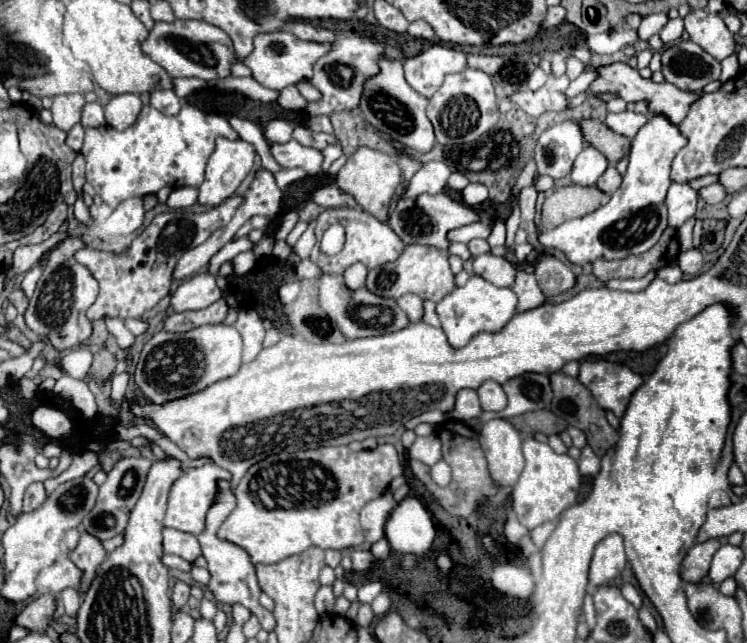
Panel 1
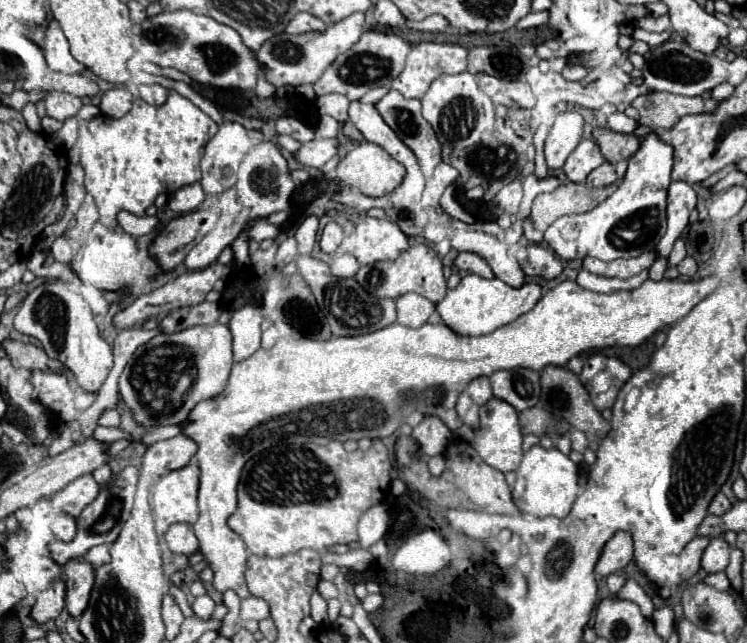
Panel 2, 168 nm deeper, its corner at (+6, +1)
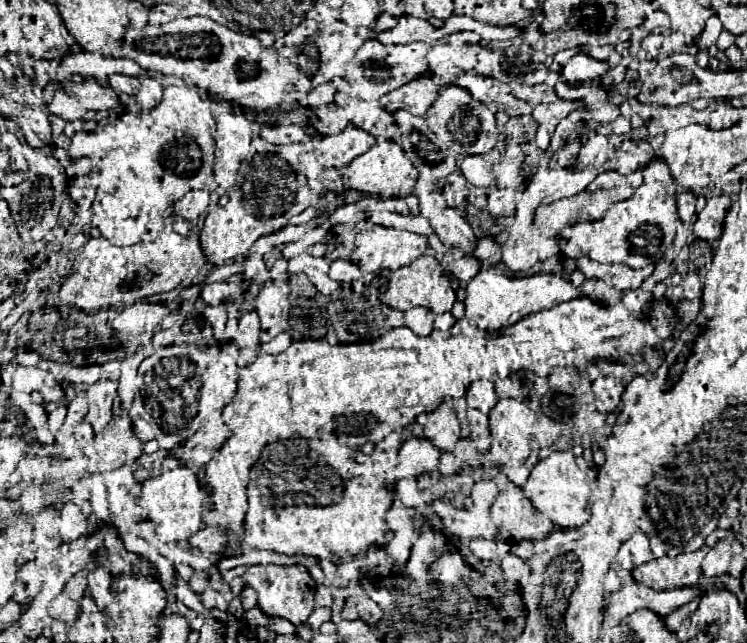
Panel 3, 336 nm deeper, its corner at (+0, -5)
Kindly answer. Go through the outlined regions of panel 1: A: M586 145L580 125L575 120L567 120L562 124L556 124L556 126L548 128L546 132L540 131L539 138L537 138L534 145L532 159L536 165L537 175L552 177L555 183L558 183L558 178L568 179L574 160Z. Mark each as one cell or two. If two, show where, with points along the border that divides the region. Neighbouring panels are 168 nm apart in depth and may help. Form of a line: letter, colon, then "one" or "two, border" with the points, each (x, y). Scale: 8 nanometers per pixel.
A: one

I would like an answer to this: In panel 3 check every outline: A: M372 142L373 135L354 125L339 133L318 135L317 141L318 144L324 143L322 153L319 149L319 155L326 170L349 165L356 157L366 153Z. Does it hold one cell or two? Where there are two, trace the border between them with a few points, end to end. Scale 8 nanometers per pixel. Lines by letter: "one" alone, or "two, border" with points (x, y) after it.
A: one

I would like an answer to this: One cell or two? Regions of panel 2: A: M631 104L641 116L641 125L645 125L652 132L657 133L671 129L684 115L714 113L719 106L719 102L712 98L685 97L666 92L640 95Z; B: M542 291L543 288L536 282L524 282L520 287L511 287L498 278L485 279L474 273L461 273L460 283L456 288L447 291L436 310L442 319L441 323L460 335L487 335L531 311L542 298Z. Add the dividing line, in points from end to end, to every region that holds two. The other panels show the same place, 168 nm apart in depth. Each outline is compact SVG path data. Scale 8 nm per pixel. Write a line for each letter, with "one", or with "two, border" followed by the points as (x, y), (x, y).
A: one
B: one

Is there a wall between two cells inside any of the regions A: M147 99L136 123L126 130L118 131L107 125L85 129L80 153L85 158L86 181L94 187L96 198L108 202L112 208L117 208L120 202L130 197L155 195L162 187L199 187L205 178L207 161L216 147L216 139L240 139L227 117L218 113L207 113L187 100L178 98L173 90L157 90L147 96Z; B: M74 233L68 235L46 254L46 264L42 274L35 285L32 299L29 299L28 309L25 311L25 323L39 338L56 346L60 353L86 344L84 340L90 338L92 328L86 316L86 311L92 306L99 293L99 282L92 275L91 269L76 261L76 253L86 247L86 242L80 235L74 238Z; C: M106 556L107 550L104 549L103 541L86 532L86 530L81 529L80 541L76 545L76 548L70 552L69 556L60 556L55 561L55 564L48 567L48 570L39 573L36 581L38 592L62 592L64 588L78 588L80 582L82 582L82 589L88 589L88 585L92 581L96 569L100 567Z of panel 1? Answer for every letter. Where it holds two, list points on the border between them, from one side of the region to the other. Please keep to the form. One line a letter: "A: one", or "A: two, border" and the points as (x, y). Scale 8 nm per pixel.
A: two, border (182, 100), (181, 108), (174, 115), (165, 114), (147, 103)
B: one
C: two, border (69, 556), (69, 559), (82, 572), (82, 581)

